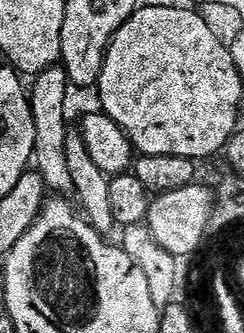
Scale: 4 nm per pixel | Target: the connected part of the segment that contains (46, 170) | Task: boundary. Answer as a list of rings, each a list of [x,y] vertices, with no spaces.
[[[56,65],[40,72],[33,79],[29,93],[35,128],[34,166],[42,176],[45,187],[60,196],[73,193],[73,182],[66,161],[66,134],[70,131],[69,125],[66,125],[68,92],[70,93],[68,73],[61,65]]]

